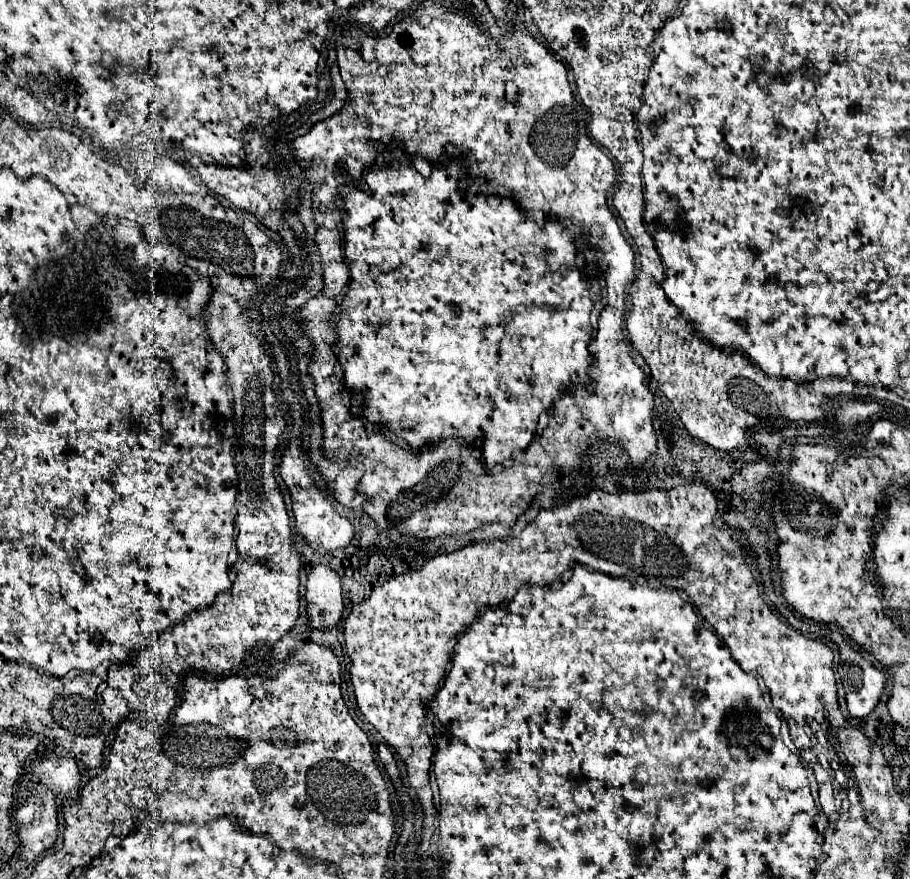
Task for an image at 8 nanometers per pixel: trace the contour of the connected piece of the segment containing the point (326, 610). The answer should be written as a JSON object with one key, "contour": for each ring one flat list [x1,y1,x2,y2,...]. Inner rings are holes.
{"contour":[[318,564,308,574,306,616,312,630,330,630,342,618,342,588,338,574,328,564]]}

